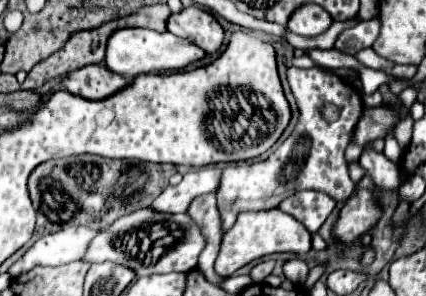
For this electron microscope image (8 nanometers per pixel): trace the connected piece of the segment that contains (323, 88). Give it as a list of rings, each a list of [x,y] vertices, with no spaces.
[[[291,66],[287,70],[287,80],[299,104],[299,122],[293,134],[277,150],[273,150],[269,158],[253,164],[233,164],[223,170],[221,186],[217,190],[223,230],[229,230],[241,212],[275,208],[281,202],[275,198],[285,198],[287,194],[299,190],[321,190],[331,194],[335,200],[345,200],[353,194],[355,184],[349,178],[343,154],[363,114],[359,90],[321,66],[313,66],[309,70]]]

